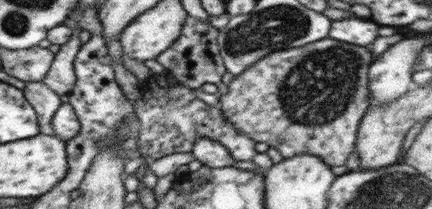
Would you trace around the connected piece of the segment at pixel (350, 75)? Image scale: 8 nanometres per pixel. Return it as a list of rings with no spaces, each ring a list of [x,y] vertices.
[[[330,37],[296,48],[273,51],[234,76],[226,85],[227,93],[219,96],[216,106],[221,109],[223,117],[227,122],[232,123],[240,135],[246,135],[254,142],[266,143],[268,147],[274,147],[283,158],[307,153],[321,158],[321,161],[330,168],[343,166],[347,155],[355,147],[355,131],[358,131],[359,121],[370,105],[371,63],[373,63],[371,50],[357,45],[345,45]]]

